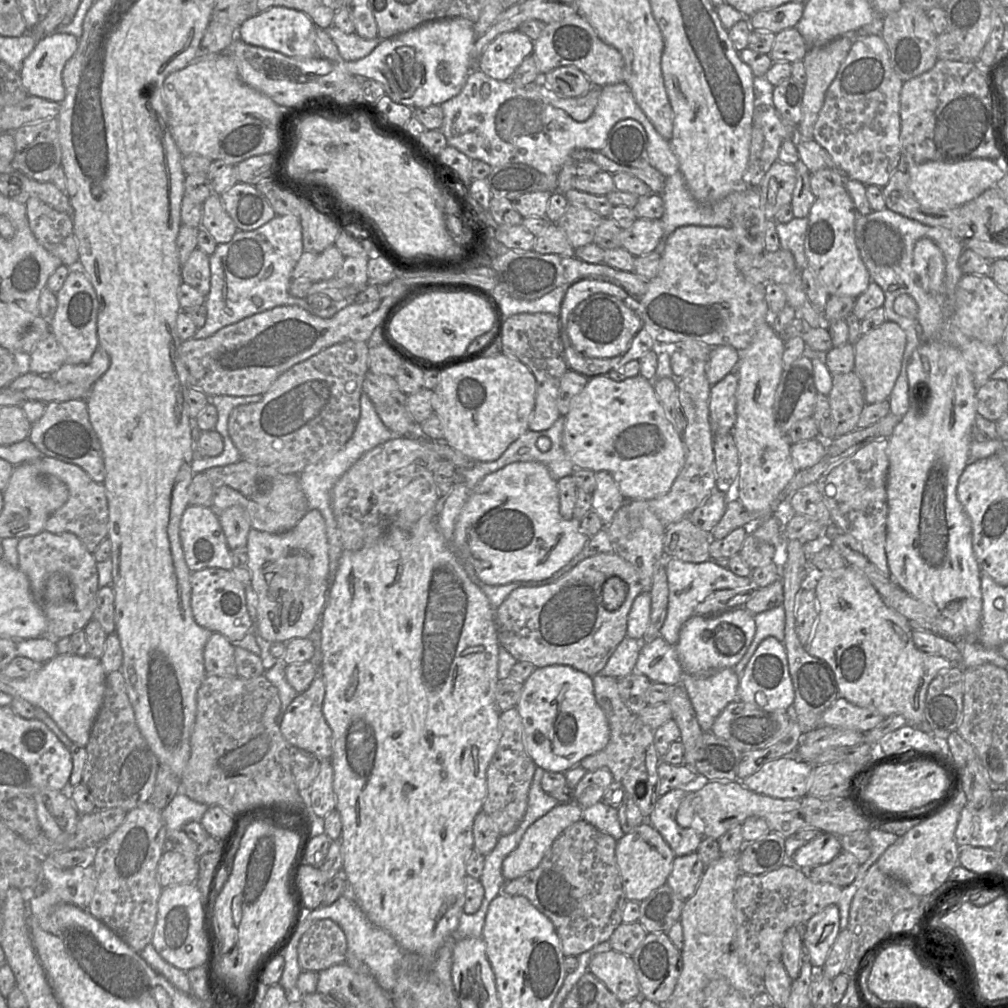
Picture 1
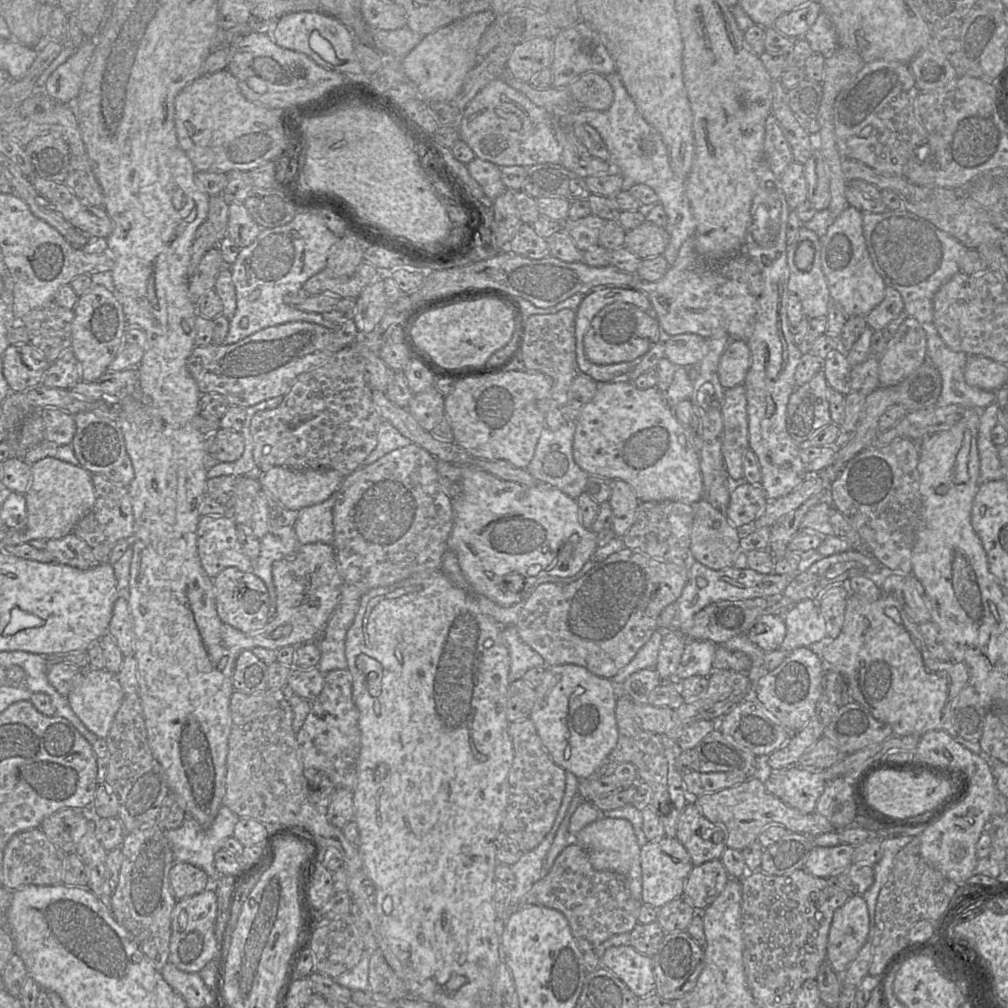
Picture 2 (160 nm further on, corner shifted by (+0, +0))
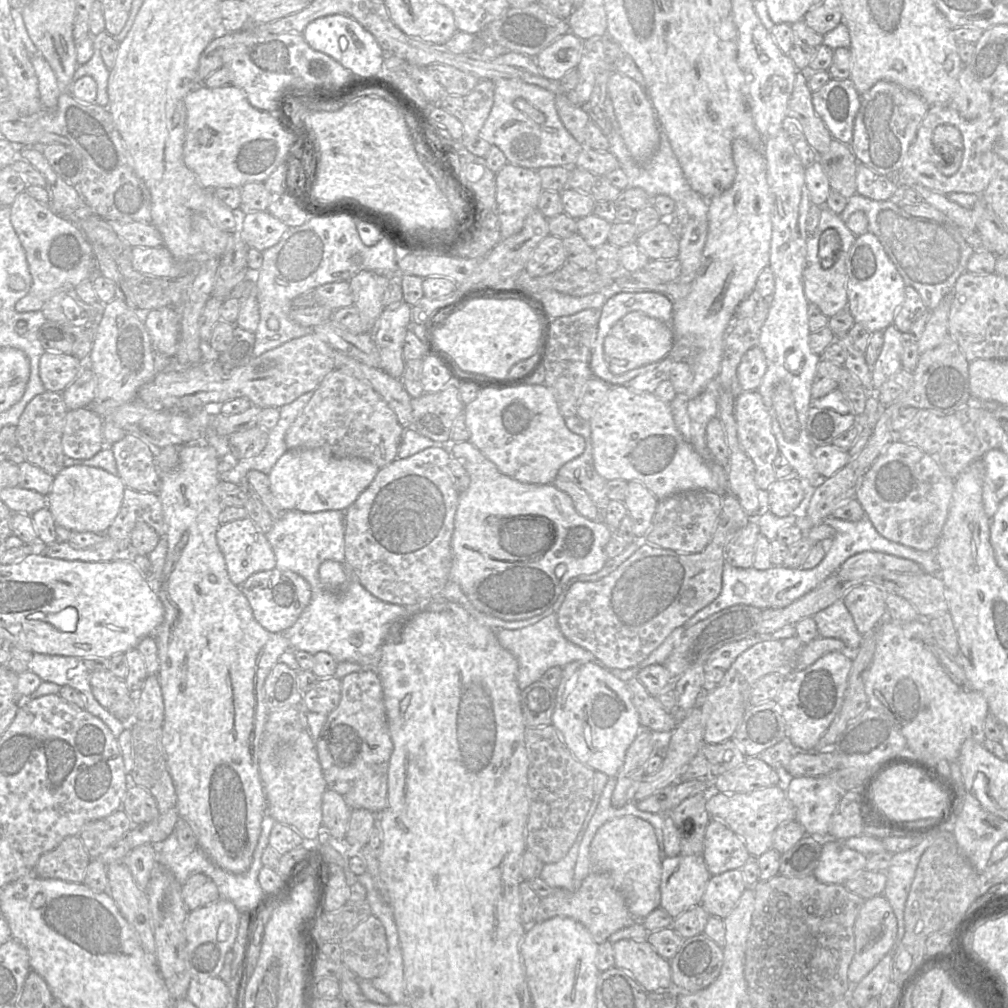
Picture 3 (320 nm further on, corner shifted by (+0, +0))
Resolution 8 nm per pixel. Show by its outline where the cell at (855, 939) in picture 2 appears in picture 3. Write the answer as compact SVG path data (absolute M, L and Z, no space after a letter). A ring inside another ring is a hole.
M883 895L865 900L854 924L855 953L848 969L852 985L859 983L879 962L889 954L895 944L898 922L889 901Z

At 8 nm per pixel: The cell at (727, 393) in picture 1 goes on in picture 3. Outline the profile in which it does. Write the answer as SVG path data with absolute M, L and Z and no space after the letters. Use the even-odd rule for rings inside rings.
M742 391L735 400L734 414L737 422L737 436L745 453L755 465L755 482L759 489L767 490L778 479L774 470L774 461L780 454L777 440L772 431L772 418L765 406L761 394L755 391Z

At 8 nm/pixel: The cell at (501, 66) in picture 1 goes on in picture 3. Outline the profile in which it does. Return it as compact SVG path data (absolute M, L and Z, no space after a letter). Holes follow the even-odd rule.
M567 32L537 54L534 60L543 76L550 80L559 80L576 68L582 57L584 41Z

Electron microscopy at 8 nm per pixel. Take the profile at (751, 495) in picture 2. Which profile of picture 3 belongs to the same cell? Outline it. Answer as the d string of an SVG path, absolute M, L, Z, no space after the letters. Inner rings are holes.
M799 477L772 483L766 490L770 512L780 517L792 514L803 501L809 485L809 481Z

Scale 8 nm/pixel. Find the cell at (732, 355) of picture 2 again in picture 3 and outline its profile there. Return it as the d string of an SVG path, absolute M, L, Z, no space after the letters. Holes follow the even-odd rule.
M758 346L749 349L737 367L736 375L742 391L755 391L767 370L766 357Z

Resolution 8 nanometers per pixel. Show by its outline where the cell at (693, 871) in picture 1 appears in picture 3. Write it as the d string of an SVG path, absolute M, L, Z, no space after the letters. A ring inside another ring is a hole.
M732 869L712 875L707 883L700 905L711 916L724 919L736 907L747 888L741 869Z

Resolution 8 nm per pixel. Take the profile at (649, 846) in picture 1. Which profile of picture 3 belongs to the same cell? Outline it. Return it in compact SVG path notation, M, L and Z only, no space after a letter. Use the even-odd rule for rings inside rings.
M702 856L663 857L659 908L675 918L700 905L710 877Z

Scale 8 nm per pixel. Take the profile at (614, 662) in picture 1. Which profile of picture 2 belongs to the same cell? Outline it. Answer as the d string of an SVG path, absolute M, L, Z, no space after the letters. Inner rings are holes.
M657 629L651 638L639 649L632 660L610 678L612 684L620 686L633 673L642 669L654 669L657 663L662 637L663 631Z

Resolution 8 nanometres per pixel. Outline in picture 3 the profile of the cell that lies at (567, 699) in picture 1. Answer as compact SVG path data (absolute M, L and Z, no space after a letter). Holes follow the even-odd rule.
M595 660L572 661L562 667L551 724L576 760L608 777L622 767L627 749L642 728L625 682Z

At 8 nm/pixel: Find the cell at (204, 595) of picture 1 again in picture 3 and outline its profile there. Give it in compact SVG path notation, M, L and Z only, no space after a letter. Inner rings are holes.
M290 570L261 571L252 574L240 586L246 596L257 622L266 630L282 633L300 617L311 600L311 588L306 579Z

